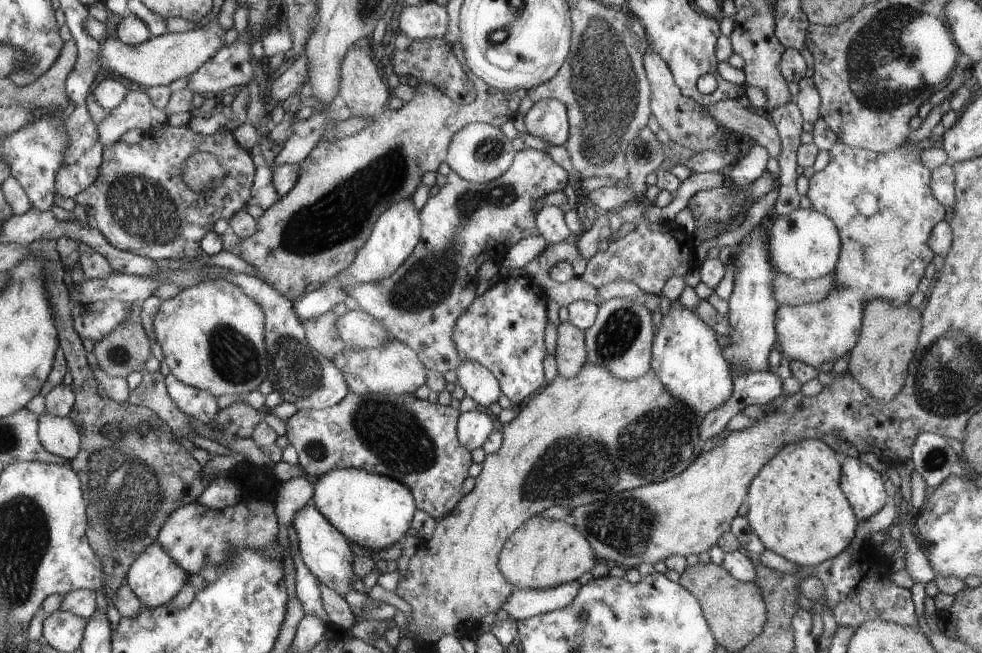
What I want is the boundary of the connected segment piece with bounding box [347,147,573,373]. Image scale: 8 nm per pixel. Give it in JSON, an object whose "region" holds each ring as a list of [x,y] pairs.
{"region":[[[529,147],[516,153],[510,168],[502,176],[487,183],[474,184],[450,171],[445,185],[420,211],[422,230],[413,254],[388,279],[382,279],[380,283],[353,283],[347,293],[358,302],[359,310],[382,321],[394,338],[414,349],[427,369],[441,373],[457,370],[461,366],[461,357],[453,343],[453,328],[457,318],[473,303],[474,272],[478,272],[480,264],[488,258],[501,263],[507,254],[500,254],[500,248],[510,250],[521,240],[540,235],[535,222],[541,209],[538,200],[550,192],[564,190],[571,183],[572,175],[544,151]]]}

